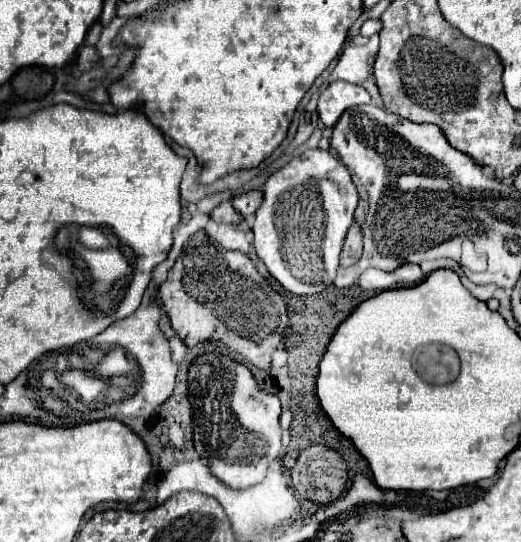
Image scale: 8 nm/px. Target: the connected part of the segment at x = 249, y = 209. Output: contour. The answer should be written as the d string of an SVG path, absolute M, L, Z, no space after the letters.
M250 190L250 192L246 192L246 194L236 196L236 198L232 200L232 206L234 206L242 216L252 216L252 214L256 214L258 206L262 204L262 200L264 200L264 194L262 194L260 190Z

